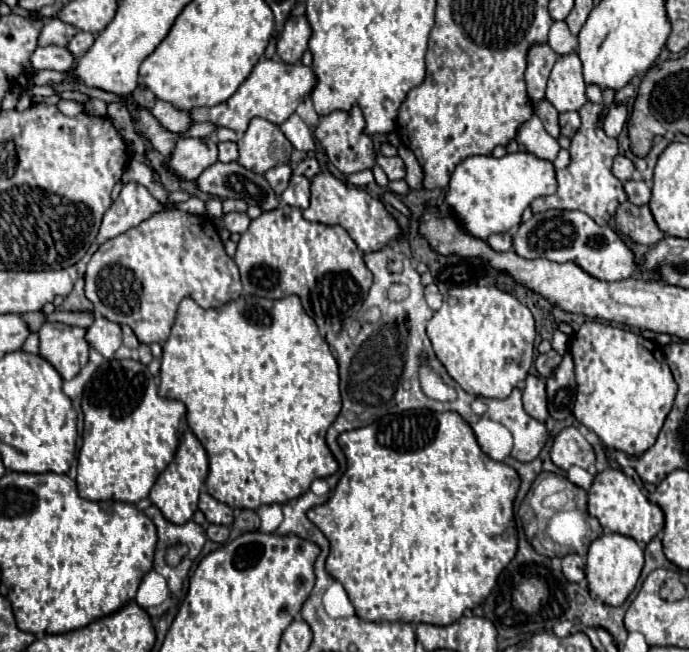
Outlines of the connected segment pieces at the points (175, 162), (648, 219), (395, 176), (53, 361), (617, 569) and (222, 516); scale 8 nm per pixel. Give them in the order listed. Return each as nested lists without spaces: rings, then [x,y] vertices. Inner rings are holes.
[[[179,138],[171,152],[171,170],[185,178],[197,180],[197,176],[217,162],[217,142],[211,138]]]
[[[623,202],[617,208],[615,220],[617,220],[617,228],[623,234],[627,234],[633,242],[653,246],[665,238],[665,234],[657,228],[649,206],[635,206],[631,202]]]
[[[377,156],[377,164],[383,168],[383,172],[387,174],[389,180],[401,180],[405,176],[405,164],[399,156],[387,158],[387,156]]]
[[[45,322],[39,330],[41,356],[63,376],[63,380],[75,378],[79,374],[79,370],[89,360],[89,342],[85,340],[85,332],[87,332],[87,328],[69,326],[69,324],[63,324],[63,322]]]
[[[607,532],[607,534],[595,538],[589,546],[587,564],[585,564],[585,576],[589,582],[589,590],[595,592],[595,596],[599,596],[605,604],[621,606],[627,600],[627,596],[633,592],[644,561],[643,547],[629,536]]]
[[[207,492],[199,496],[199,510],[211,524],[223,524],[223,526],[233,524],[233,510],[227,504],[211,498]]]

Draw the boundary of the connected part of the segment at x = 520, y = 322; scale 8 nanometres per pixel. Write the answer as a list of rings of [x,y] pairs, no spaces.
[[[463,286],[451,288],[443,296],[441,308],[427,324],[427,336],[433,344],[437,358],[443,362],[451,378],[469,394],[485,398],[507,398],[515,386],[519,386],[531,364],[533,364],[533,342],[535,342],[535,320],[525,304],[515,296],[495,286]]]

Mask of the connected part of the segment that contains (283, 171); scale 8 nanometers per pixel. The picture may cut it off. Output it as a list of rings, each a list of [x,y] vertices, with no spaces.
[[[285,164],[275,166],[275,168],[271,168],[271,170],[265,172],[265,178],[267,178],[267,182],[271,184],[271,188],[275,190],[275,194],[281,196],[283,190],[287,188],[287,184],[289,184],[289,178],[291,178],[291,166],[285,166]]]

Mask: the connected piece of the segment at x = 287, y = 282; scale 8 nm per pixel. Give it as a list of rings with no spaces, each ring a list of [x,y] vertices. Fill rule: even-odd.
[[[279,204],[275,210],[263,212],[251,220],[237,244],[233,256],[243,292],[263,298],[285,298],[297,294],[305,312],[323,328],[327,322],[339,324],[357,314],[373,284],[373,274],[363,262],[361,250],[345,228],[309,222],[299,208]]]

